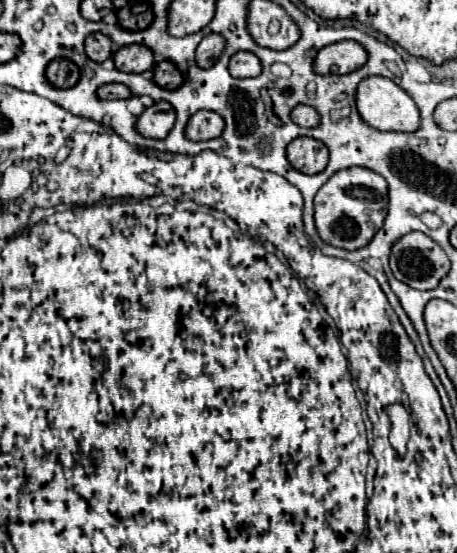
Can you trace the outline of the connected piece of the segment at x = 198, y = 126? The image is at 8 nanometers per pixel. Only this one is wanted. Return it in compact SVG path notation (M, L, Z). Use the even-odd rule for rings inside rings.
M200 110L194 116L190 116L184 134L188 140L198 142L198 140L212 140L218 138L224 130L224 120L216 112L210 110Z

